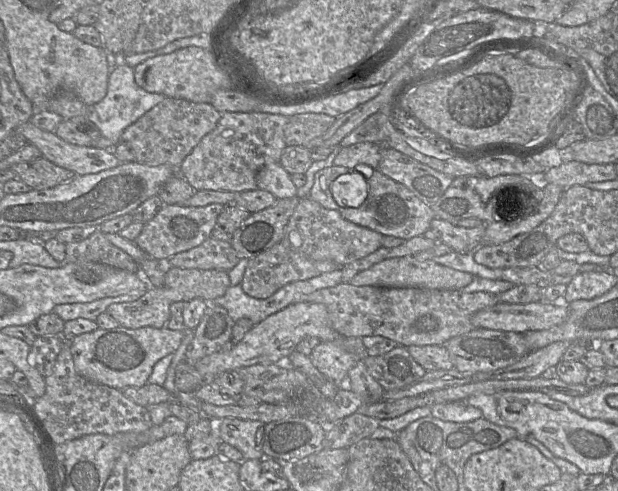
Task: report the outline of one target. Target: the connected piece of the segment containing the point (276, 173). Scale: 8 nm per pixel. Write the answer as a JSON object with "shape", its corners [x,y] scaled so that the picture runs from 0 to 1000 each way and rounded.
{"shape":[[[439,332],[421,344],[414,356],[416,381],[440,393],[447,405],[479,399],[481,381],[469,367],[468,352],[453,332]]]}

